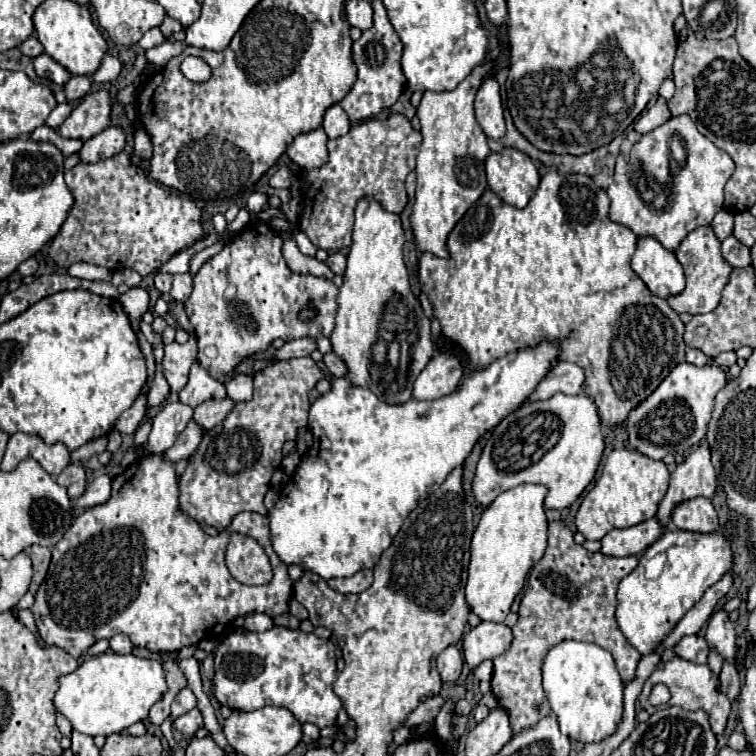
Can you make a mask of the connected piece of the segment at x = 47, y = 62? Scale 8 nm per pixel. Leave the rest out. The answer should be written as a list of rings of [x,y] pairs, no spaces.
[[[40,54],[38,58],[34,58],[34,70],[40,78],[48,78],[60,86],[66,84],[70,78],[70,72],[64,66],[60,66],[56,60],[52,60],[48,54]]]

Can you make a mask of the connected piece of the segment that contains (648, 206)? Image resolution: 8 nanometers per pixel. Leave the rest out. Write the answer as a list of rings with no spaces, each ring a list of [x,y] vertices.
[[[686,114],[672,116],[662,126],[654,128],[648,134],[642,134],[642,138],[632,146],[628,156],[622,152],[618,154],[614,168],[614,182],[608,188],[608,196],[612,200],[610,220],[628,226],[636,236],[654,236],[660,240],[664,248],[676,250],[690,230],[712,224],[714,214],[724,204],[724,184],[728,182],[732,172],[734,172],[732,158],[718,146],[714,146],[714,142],[710,142],[704,134],[700,134],[692,118],[686,118]]]

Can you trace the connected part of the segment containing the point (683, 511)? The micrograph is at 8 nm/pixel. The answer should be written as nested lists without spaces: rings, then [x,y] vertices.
[[[694,498],[678,504],[672,512],[672,524],[678,530],[700,532],[700,534],[712,534],[720,528],[718,514],[708,498]]]

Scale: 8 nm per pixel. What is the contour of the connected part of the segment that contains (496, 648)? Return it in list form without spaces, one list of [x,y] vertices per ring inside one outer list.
[[[480,622],[476,628],[470,628],[464,638],[464,658],[470,664],[470,668],[476,668],[482,660],[486,658],[496,658],[498,654],[502,654],[504,650],[510,648],[512,642],[512,630],[500,622]]]

